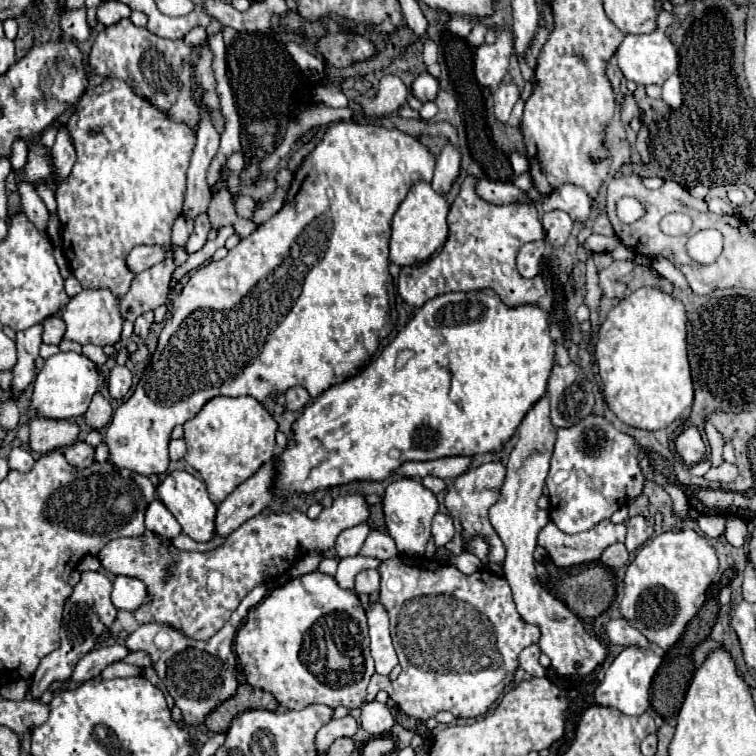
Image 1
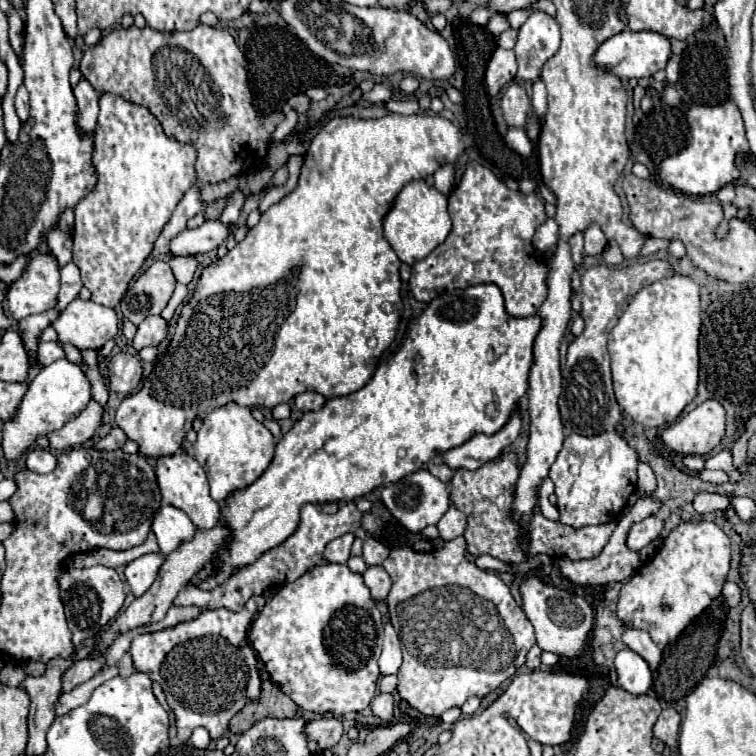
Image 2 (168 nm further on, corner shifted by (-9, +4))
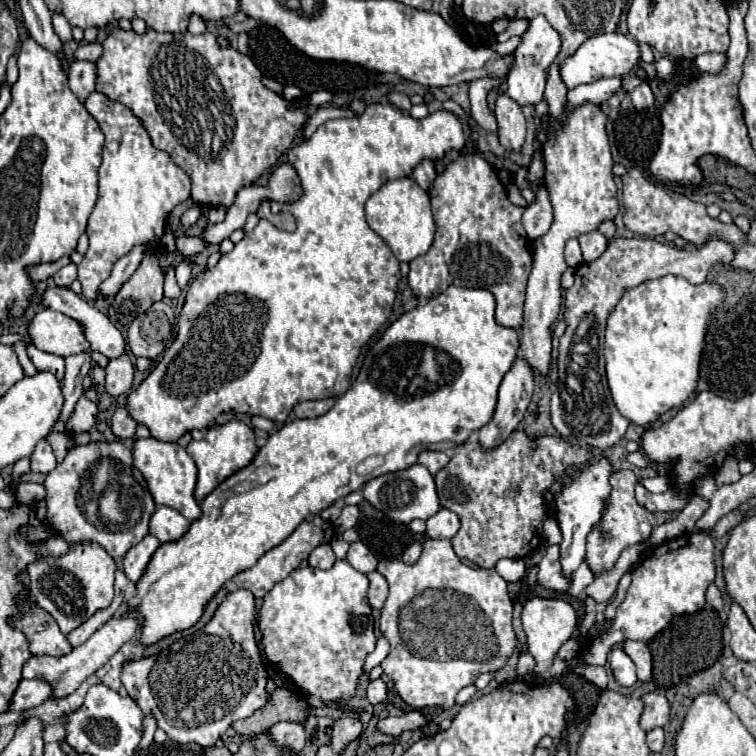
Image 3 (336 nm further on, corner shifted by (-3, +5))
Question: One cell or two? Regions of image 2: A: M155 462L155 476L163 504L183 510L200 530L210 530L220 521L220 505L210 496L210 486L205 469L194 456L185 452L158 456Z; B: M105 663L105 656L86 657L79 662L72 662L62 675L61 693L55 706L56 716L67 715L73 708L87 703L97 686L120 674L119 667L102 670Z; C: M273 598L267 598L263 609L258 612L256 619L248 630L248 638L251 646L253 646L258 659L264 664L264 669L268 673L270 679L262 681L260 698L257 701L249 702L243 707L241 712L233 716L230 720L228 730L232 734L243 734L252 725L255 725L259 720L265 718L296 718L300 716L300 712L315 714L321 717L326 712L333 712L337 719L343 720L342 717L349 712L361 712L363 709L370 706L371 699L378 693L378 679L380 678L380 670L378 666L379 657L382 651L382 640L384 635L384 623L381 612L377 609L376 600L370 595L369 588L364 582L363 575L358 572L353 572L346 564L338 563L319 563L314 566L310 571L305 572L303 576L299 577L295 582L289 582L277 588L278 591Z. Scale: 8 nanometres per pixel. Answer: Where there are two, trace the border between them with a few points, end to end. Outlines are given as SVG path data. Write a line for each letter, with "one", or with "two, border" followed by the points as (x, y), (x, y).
A: one
B: two, border (102, 670), (99, 670), (69, 691), (61, 693)
C: two, border (269, 680), (290, 698), (299, 712)

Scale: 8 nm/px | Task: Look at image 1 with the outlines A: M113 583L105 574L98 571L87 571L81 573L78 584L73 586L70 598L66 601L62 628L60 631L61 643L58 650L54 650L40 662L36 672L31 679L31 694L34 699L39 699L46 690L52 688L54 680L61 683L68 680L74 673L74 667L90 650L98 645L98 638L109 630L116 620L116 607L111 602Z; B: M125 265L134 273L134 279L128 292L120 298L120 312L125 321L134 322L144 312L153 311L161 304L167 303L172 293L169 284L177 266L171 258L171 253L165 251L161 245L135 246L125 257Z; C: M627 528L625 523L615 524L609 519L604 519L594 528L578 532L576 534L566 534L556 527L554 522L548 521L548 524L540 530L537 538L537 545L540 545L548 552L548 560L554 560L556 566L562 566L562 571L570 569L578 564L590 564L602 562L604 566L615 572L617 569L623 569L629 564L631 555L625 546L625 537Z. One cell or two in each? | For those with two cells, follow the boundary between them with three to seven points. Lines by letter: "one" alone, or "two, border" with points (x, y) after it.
A: one
B: two, border (170, 257), (168, 256), (134, 275)
C: two, border (624, 543), (619, 541), (612, 543), (601, 554), (599, 560)

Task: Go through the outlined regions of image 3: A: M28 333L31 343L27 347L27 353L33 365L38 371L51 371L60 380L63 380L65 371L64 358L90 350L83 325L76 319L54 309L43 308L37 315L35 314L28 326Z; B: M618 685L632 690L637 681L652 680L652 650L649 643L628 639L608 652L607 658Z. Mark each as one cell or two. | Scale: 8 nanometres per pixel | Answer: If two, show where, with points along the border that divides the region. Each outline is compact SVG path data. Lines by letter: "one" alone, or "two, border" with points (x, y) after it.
A: two, border (31, 342), (42, 350), (58, 354), (63, 358)
B: two, border (621, 645), (624, 652), (635, 665), (638, 680)

